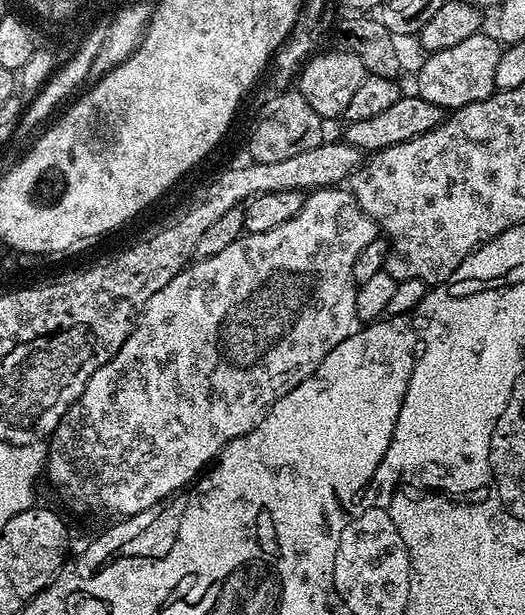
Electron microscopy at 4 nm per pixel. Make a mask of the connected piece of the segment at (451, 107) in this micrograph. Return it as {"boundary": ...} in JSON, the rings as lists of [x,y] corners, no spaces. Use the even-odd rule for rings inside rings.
{"boundary":[[[481,32],[454,44],[454,48],[431,51],[416,74],[415,93],[419,98],[430,100],[430,104],[438,104],[446,112],[451,112],[495,94],[494,71],[502,46],[491,33],[488,34]]]}

